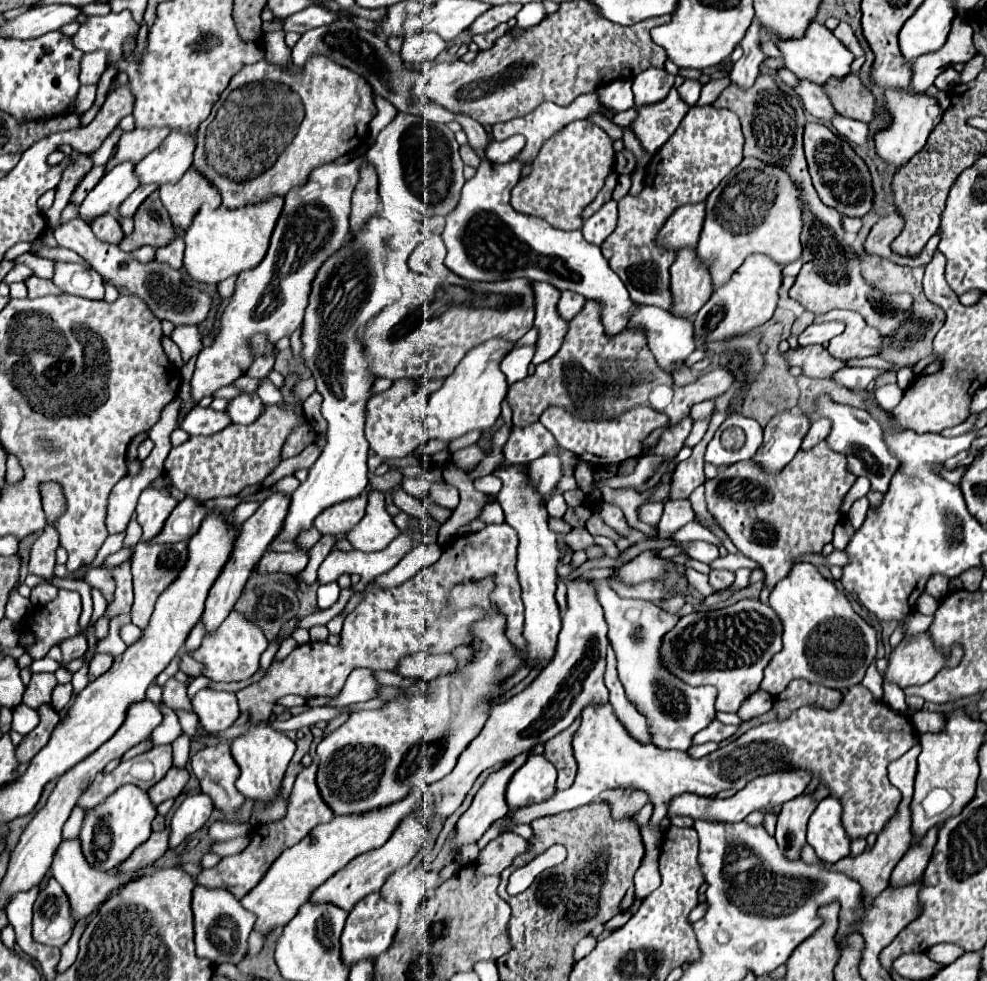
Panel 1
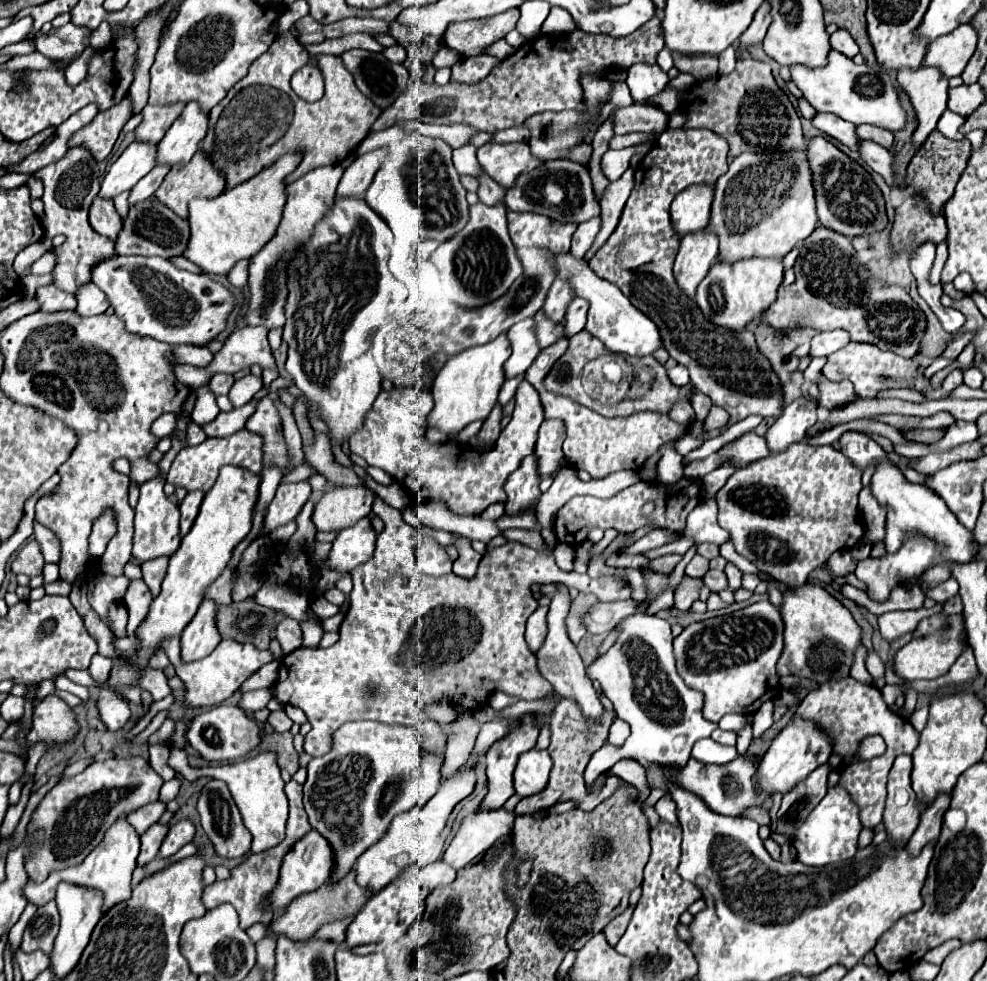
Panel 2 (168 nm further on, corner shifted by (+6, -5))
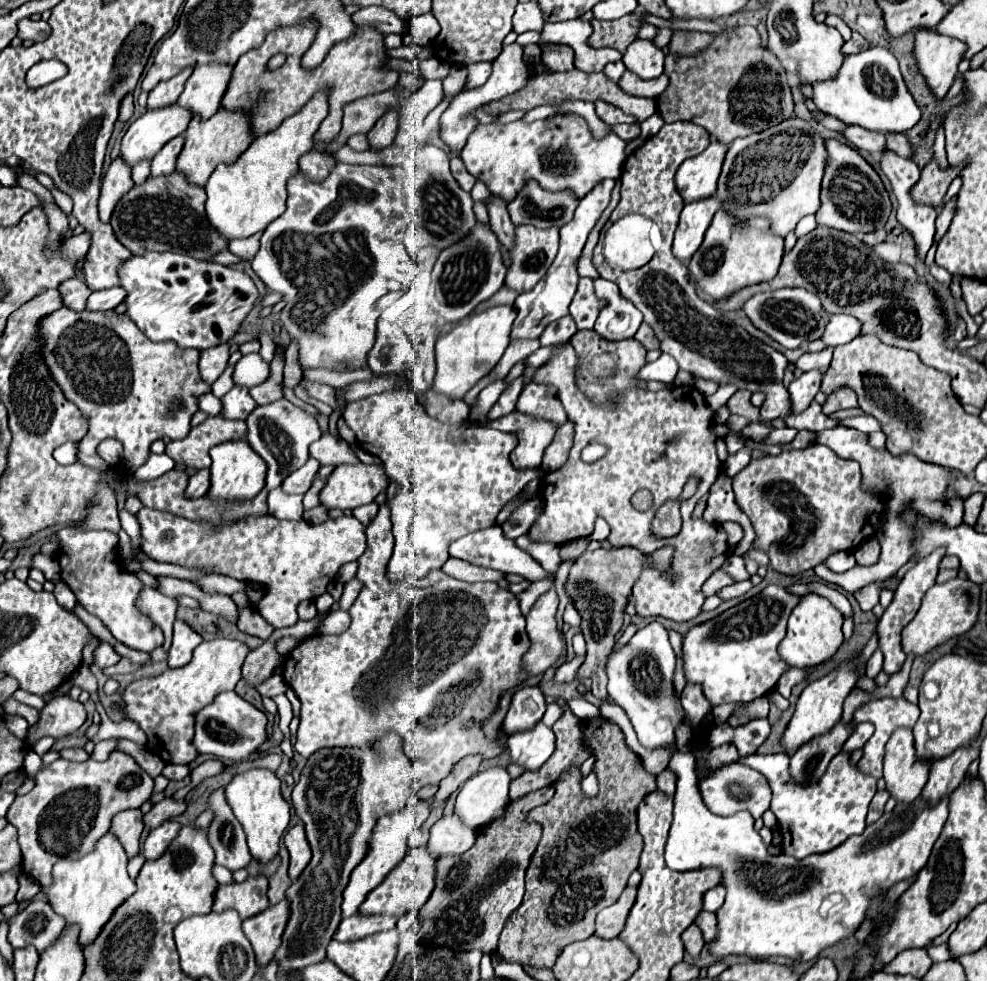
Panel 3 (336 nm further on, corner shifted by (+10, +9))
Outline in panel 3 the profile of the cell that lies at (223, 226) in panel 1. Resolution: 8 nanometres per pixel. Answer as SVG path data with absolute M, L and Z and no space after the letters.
M328 90L316 92L300 112L284 120L276 130L258 136L252 146L232 164L220 164L206 182L206 216L210 224L228 240L246 238L276 220L284 212L288 198L286 180L298 172L298 158L312 150L314 134L328 116Z

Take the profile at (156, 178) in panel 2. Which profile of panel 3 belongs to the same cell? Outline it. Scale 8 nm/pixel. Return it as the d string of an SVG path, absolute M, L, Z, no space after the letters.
M184 134L172 138L164 148L152 158L152 172L150 176L162 176L172 174L176 170L176 156L180 154L180 148L184 146Z

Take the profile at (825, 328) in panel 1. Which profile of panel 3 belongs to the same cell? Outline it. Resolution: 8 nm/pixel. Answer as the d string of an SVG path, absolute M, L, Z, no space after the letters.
M834 314L830 318L830 324L826 326L826 332L822 336L826 346L840 346L840 344L848 344L850 340L854 340L856 336L860 336L860 320L856 320L854 316L848 314Z

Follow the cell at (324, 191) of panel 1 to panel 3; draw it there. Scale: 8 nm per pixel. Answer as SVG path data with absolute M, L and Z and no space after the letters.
M310 150L308 154L300 156L300 170L306 176L312 176L312 180L322 180L324 176L328 176L328 172L332 170L334 164L336 164L336 160L328 152Z

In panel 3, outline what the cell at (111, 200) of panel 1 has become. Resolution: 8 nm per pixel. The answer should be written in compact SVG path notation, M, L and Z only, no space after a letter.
M170 104L164 110L148 110L130 124L122 138L124 160L134 166L138 160L152 158L168 140L182 134L190 120L192 112L186 112L186 108L180 108L178 104Z

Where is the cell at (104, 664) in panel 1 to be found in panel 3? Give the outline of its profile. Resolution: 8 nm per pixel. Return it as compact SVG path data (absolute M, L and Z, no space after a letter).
M102 642L98 648L96 648L96 666L98 668L106 668L106 666L114 666L120 662L120 656L116 654L114 646L108 644L108 642Z

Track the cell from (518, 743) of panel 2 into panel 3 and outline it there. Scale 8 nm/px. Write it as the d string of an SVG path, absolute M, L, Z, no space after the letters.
M538 686L520 688L510 702L510 710L504 718L504 732L512 734L536 726L546 712L546 698Z

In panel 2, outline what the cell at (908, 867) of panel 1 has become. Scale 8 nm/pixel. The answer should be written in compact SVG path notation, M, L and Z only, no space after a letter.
M940 794L936 798L936 802L932 802L920 816L920 824L916 828L916 832L912 834L910 842L906 844L906 850L910 856L918 856L920 850L926 844L932 844L938 840L940 836L940 826L942 826L942 816L950 806L950 796L948 794Z

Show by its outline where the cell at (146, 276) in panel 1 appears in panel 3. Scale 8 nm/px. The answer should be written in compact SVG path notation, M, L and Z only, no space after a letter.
M172 252L132 256L120 266L120 282L128 292L128 316L152 342L172 340L178 348L194 348L200 352L232 340L260 296L244 272Z

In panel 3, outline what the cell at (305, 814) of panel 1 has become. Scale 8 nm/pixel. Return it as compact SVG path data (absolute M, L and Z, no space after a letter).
M250 876L242 884L232 886L220 886L216 892L216 900L212 910L224 912L228 908L236 910L242 920L256 916L268 908L268 880L264 876Z

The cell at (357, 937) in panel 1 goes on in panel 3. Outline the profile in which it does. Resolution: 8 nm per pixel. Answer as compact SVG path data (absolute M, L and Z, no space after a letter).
M426 846L412 848L406 858L366 896L360 906L360 914L390 914L402 916L410 910L420 910L434 890L436 880L436 858L428 852Z

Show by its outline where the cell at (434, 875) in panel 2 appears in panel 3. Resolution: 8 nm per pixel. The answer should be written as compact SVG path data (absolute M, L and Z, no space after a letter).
M450 814L442 816L430 828L430 838L432 842L428 844L428 850L436 858L442 854L464 854L476 842L476 830L464 826L456 814Z

